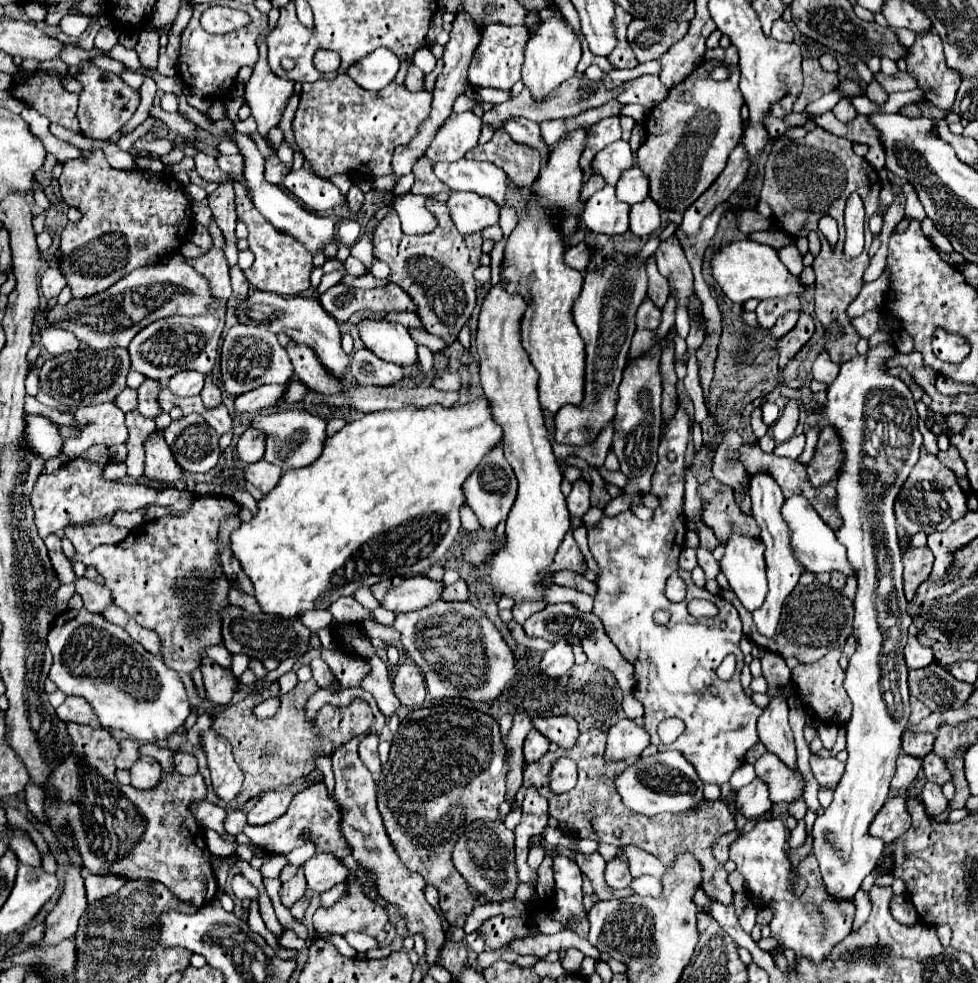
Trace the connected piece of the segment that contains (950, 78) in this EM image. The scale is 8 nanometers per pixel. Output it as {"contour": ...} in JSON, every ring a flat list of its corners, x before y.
{"contour":[[919,33,907,55,907,71,919,79,919,87,931,89,927,99,939,109,951,109,961,77,945,65,943,41,937,33]]}

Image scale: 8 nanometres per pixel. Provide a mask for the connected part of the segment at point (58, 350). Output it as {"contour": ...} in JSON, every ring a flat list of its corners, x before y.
{"contour":[[47,325,41,331,41,339,43,339,45,351,51,353,53,357,59,357,67,351,75,351,79,347,79,341,77,341,77,337,73,337,73,333,65,331,61,327,53,327,53,325]]}

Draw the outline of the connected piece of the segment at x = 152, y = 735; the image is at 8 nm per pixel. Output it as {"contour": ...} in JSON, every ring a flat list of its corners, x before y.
{"contour":[[67,609,59,613,53,629,49,631,47,645,53,653,49,679,55,681,55,685,65,695,85,697,95,709,101,727,105,729,121,729,131,739,137,739,141,743,159,743,169,739,169,735,183,725,191,711,181,677,173,673,173,669,169,669,159,655,149,653,141,643,133,641,125,629,105,621,105,617,97,613,89,613,87,609]]}

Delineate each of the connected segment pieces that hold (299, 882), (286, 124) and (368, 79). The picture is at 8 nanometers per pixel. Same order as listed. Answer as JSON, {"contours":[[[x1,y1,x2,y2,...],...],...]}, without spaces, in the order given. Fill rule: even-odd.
{"contours":[[[297,867,297,875,295,875,291,881,287,881,287,883,281,885,279,895,281,895,283,905,285,905,285,907,291,907,293,903,297,903,297,901,303,897,305,889,307,889,307,885,305,885,303,867]],[[294,93,291,99,289,100,289,103,279,123,285,141,287,141,289,145,291,145,291,149,293,149,293,153,301,153,301,151,299,151,299,147,297,147,297,143,295,143,295,137,293,137,293,131,291,128,291,122,294,119,294,114,297,110,298,105,299,105,299,95]],[[385,47,375,49,357,65,351,65,347,69,347,75,363,89,369,91,379,91,385,85,389,85,399,71,399,59]]]}

